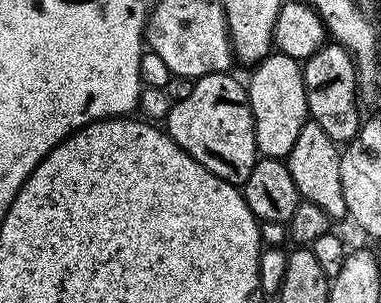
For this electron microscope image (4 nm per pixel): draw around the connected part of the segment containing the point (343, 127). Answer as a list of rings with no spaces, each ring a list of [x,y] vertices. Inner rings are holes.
[[[327,42],[302,63],[302,76],[309,118],[320,125],[320,129],[324,129],[334,143],[347,145],[353,141],[364,120],[363,113],[358,112],[358,71],[354,67],[353,55],[339,43]]]

